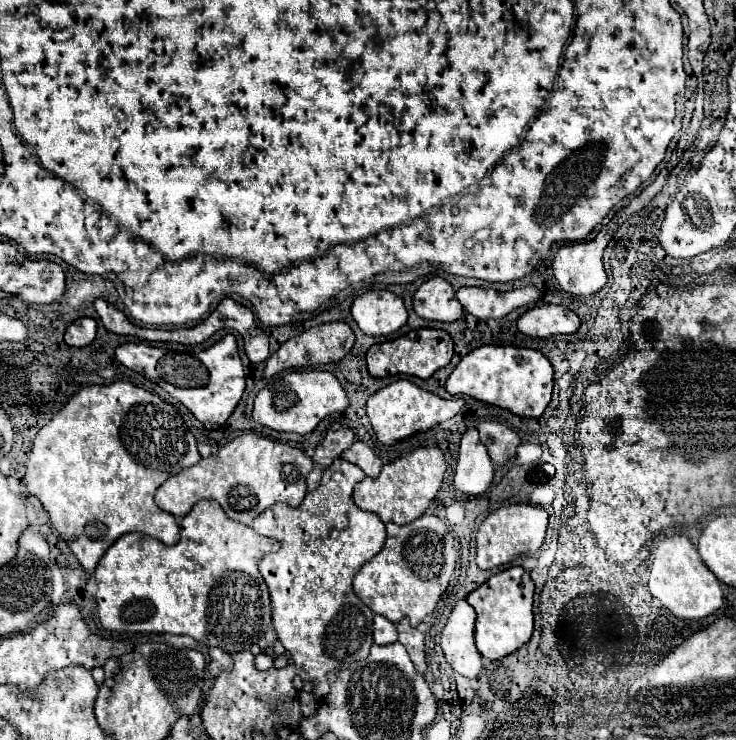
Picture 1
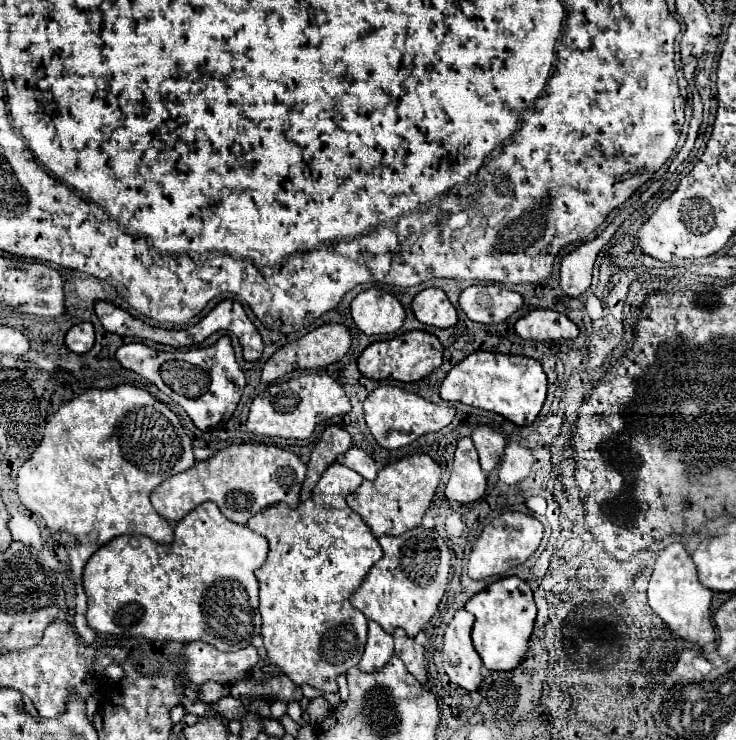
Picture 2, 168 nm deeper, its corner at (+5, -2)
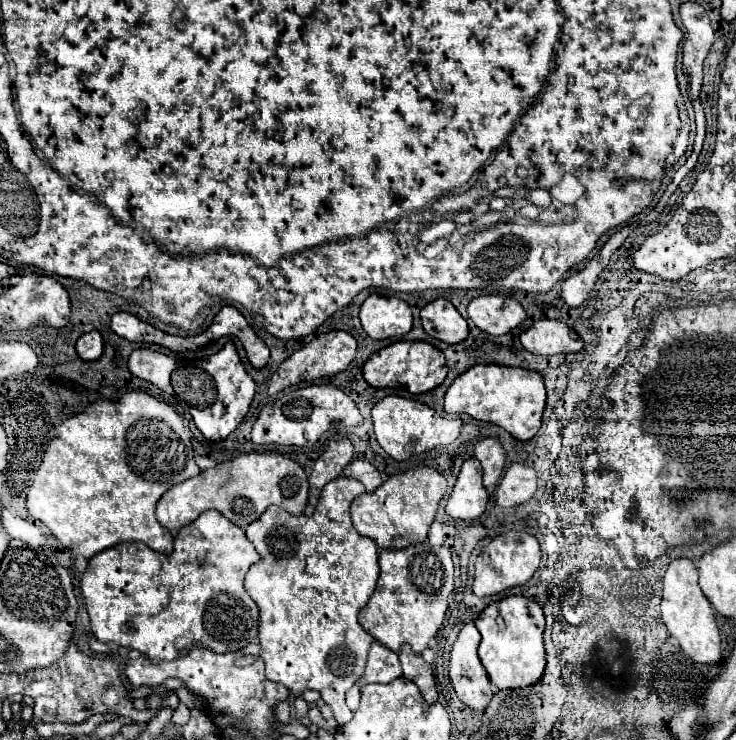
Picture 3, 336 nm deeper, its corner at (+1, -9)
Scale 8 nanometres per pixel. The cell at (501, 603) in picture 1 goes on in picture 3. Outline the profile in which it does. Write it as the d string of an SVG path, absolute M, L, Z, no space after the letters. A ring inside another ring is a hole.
M508 595L500 601L490 603L474 623L482 633L482 641L478 647L480 661L486 667L490 681L498 689L518 689L540 679L540 673L546 665L542 643L544 611L534 599L524 595Z

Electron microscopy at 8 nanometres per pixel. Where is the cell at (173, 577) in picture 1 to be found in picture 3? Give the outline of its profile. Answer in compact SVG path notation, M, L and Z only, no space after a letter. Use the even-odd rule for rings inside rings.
M204 511L196 521L184 525L176 535L172 555L156 553L156 551L148 549L146 545L138 545L138 543L122 543L122 545L116 545L112 549L106 549L106 551L94 555L88 561L88 569L86 569L86 573L82 577L82 593L84 593L86 609L90 613L90 629L96 635L98 641L112 641L112 643L122 645L122 647L138 649L140 653L144 653L148 659L154 659L154 661L172 661L172 659L176 659L180 655L186 655L192 647L206 647L206 649L210 649L214 653L242 651L242 647L246 647L248 643L258 641L258 605L248 595L248 591L244 587L244 579L248 575L248 569L258 561L260 561L260 555L256 553L256 549L248 541L246 533L240 527L236 527L232 521L228 521L224 515L220 515L218 511Z

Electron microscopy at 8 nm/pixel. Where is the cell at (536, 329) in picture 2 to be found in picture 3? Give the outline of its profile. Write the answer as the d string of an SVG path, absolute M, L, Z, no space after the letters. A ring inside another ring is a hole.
M542 319L532 327L522 331L520 343L526 351L536 355L554 355L554 353L574 353L584 347L578 333L574 333L562 321Z

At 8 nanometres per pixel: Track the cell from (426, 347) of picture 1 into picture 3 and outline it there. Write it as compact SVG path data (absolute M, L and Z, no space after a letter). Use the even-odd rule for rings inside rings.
M396 341L380 351L376 351L362 367L364 379L368 385L382 389L382 387L406 387L410 393L426 393L440 385L446 379L446 359L440 349L424 341Z

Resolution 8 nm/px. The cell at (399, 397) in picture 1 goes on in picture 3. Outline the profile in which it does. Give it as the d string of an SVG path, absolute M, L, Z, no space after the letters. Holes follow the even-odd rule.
M388 395L376 403L372 407L372 421L380 447L396 461L404 461L412 455L452 443L462 427L460 419L446 419L434 409L428 409L428 405L398 395Z

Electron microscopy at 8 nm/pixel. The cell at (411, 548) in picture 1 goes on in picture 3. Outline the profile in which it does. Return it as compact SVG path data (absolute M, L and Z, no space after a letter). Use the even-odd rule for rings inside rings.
M414 543L406 549L384 549L380 553L380 577L368 605L360 609L360 625L392 651L400 651L402 643L410 643L418 655L428 647L428 641L440 629L448 595L454 589L454 565L448 547L432 547Z

